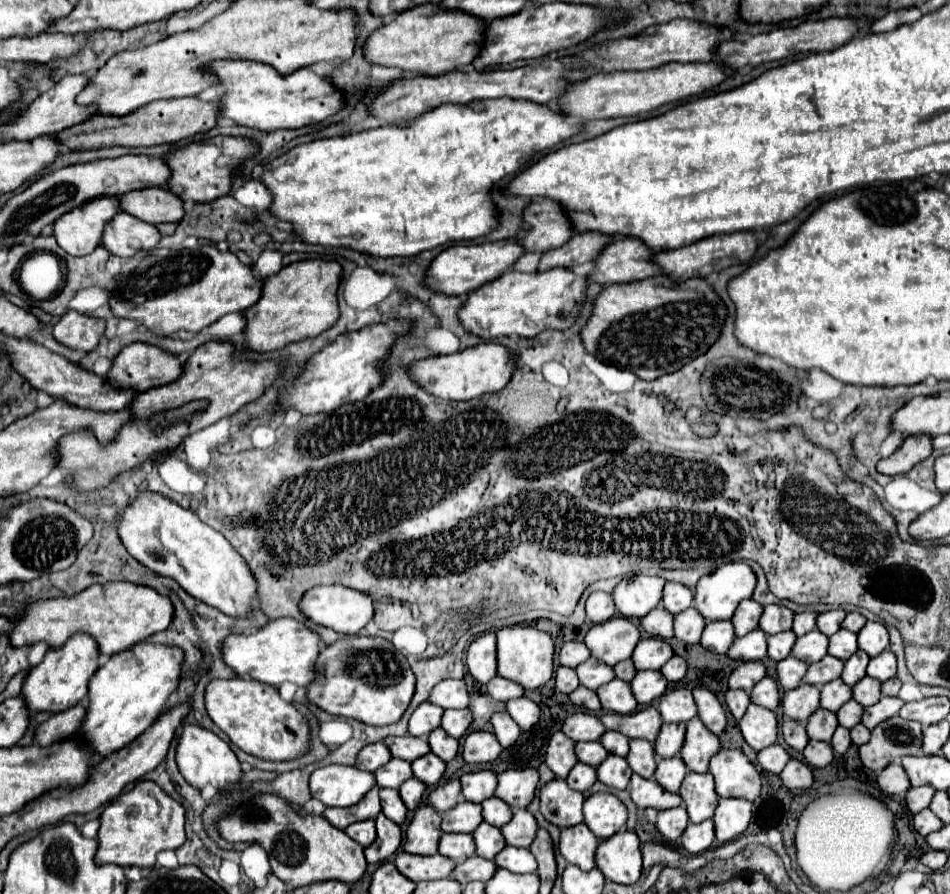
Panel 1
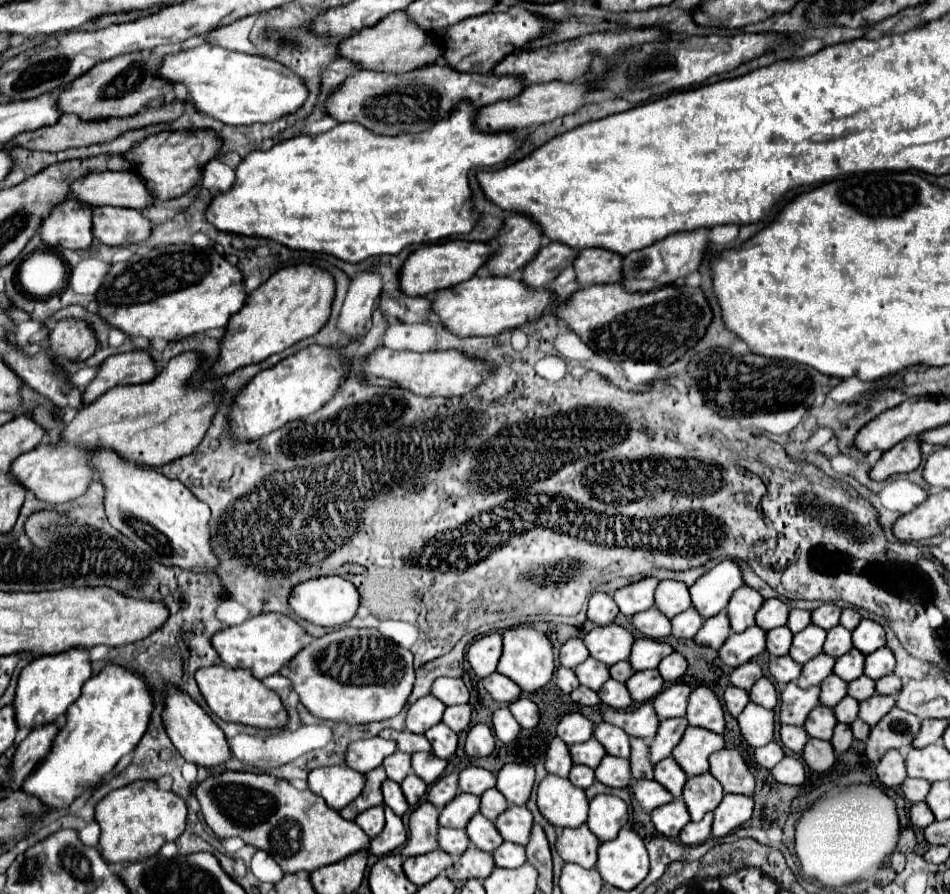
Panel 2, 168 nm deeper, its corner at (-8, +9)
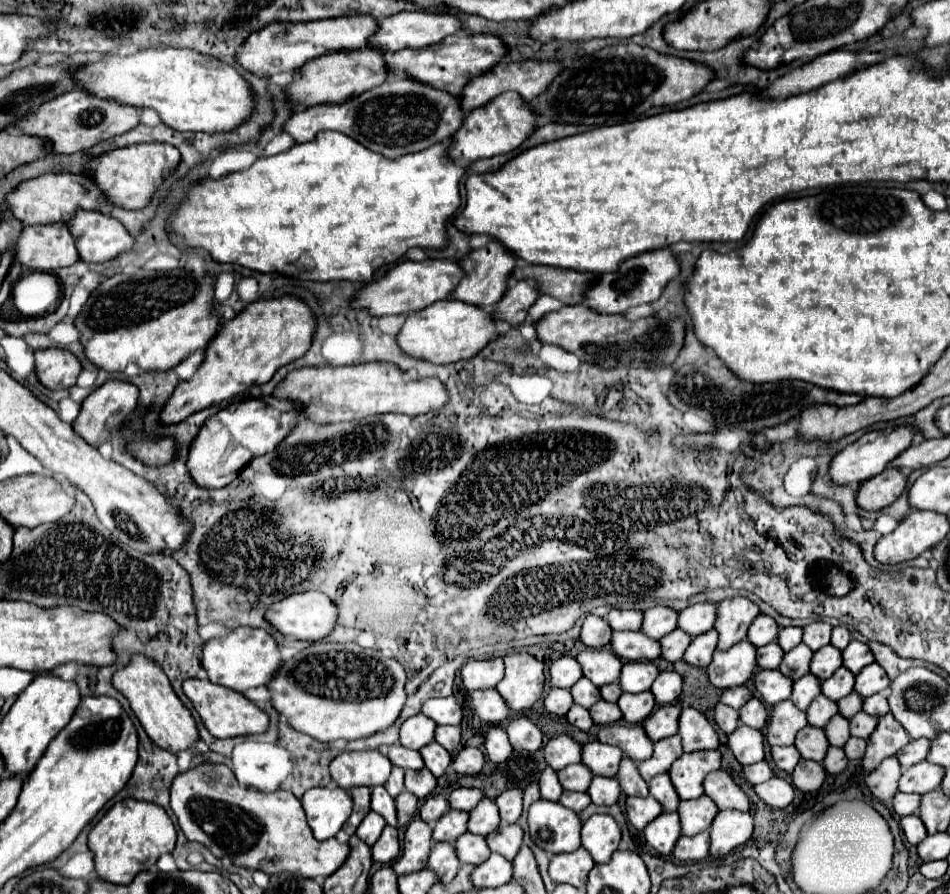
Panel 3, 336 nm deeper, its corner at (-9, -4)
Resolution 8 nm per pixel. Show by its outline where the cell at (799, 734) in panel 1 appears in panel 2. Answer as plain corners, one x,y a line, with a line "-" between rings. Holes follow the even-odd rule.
784,724
780,728
780,736
782,736
784,746
788,746
796,754
802,754
804,744
808,742
808,734
806,734
806,730
802,726
788,726
788,724

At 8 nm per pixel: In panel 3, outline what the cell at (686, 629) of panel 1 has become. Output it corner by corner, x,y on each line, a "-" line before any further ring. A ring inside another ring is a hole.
675,629
671,635
665,635
659,641
659,645
661,645
661,657
671,661
671,663
675,663
675,661
679,661
683,657
685,649
689,647
689,643
691,643
691,637
685,631

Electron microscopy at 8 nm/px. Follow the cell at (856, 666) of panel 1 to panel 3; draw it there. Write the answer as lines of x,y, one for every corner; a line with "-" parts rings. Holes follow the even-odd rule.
839,667
829,679
821,683
821,693
831,701
839,701
853,691
853,685
855,685
855,675
851,675
849,669

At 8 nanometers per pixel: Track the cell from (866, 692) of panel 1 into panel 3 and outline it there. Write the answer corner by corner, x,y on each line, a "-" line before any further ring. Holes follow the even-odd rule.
855,691
849,693
847,697
843,697
843,699
837,701
839,715
843,715
845,719
851,719
855,713
859,713
859,711
861,711
861,705
863,705
863,697
857,695

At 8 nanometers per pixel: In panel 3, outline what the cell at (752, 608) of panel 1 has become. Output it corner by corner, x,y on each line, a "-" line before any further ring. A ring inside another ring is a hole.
733,597
721,601
717,605
717,619
715,619
715,631
719,633
717,649
729,649
737,641
745,639
747,629
753,617
757,615
759,607
745,597

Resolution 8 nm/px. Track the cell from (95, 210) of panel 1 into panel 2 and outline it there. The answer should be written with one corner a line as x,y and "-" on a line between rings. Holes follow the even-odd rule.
68,198
58,204
52,214
42,222
42,240
52,248
88,248
94,240
90,212
94,208
90,204
82,204
76,198

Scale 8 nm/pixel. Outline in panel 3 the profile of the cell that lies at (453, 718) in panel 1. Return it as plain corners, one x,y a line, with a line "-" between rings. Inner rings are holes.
439,725
435,729
435,739
441,747
445,747
449,753
455,751
459,747
459,741
461,741
461,727
451,727
451,725

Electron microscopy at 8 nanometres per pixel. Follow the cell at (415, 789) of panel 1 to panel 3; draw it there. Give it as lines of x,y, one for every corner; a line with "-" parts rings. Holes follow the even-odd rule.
403,791
399,797
395,797
395,807
397,807
397,819
399,819
399,825
403,827
403,825
407,825
411,819
413,819
413,815
415,815
415,811
417,811
417,797
415,795
411,795
409,791

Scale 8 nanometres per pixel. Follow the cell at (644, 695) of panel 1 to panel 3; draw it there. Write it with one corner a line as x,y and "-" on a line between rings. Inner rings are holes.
643,691
643,693
623,693
617,701
621,713
623,713
623,721
627,723
643,723
655,709
655,699
651,691

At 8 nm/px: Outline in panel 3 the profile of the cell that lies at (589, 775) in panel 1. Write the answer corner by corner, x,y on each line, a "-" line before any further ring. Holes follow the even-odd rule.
563,791
559,803
565,805
567,809
575,811
575,813
581,813
581,811
591,803
591,799
587,797
587,793
571,793
571,791

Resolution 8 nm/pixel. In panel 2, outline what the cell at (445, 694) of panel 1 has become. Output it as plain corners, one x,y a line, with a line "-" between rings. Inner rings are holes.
438,678
434,684
432,684
432,694
442,700
446,706
452,706
452,704
466,704
470,700
470,692
464,684
462,678

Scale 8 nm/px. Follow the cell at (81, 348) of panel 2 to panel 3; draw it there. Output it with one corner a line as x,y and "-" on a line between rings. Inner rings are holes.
63,349
35,351
35,375
47,389
69,389
81,373
81,363
75,355

